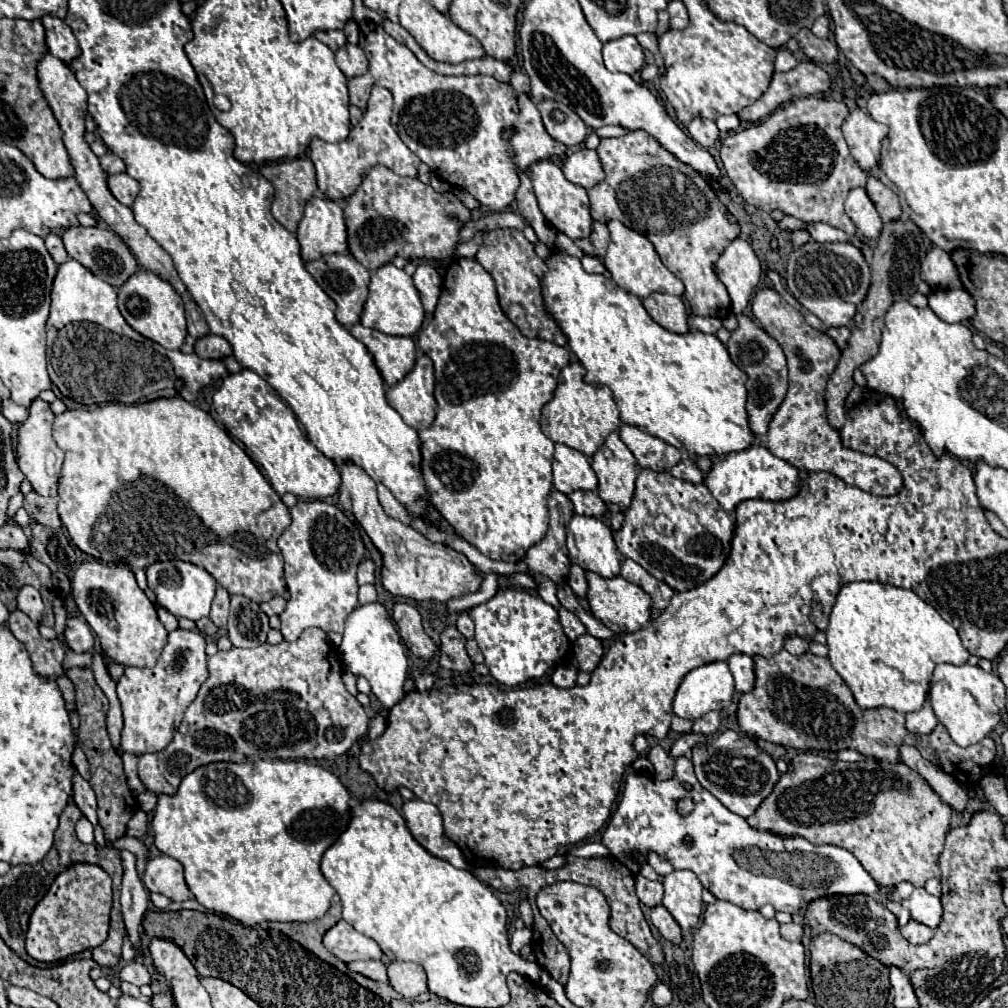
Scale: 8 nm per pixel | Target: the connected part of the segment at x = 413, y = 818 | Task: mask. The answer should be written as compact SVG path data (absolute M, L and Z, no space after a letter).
M409 800L403 804L403 818L413 838L433 856L451 862L457 868L467 868L461 850L445 838L443 820L435 804L425 804L423 800Z

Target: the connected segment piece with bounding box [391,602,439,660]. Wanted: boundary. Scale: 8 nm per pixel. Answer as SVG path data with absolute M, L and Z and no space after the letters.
M397 602L391 616L397 622L399 634L401 634L403 642L407 644L407 648L417 658L431 660L435 656L435 652L439 650L439 646L437 646L437 642L429 634L425 634L419 612L413 606L409 606L407 602Z

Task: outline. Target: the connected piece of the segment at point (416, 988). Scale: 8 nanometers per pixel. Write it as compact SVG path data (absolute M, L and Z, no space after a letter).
M395 960L387 966L387 974L389 984L407 1000L413 1000L419 994L427 992L427 976L419 964Z

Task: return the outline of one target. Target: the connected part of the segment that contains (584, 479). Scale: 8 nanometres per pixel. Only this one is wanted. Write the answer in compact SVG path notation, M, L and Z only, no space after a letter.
M555 444L553 486L563 494L573 490L595 490L597 476L587 456L565 444Z

